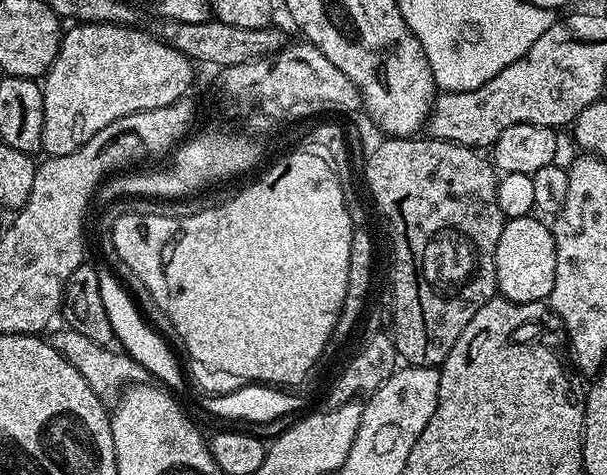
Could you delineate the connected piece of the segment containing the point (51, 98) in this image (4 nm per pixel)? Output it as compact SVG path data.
M79 24L67 27L54 64L41 81L44 98L44 130L41 151L47 157L72 154L104 126L144 110L156 110L183 99L194 80L195 65L180 50L155 40L147 31L121 24Z

